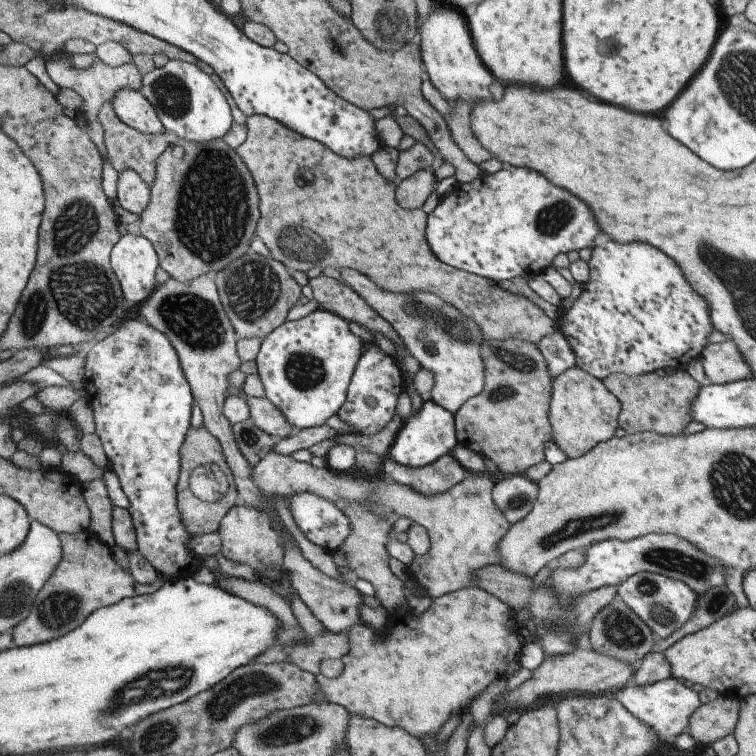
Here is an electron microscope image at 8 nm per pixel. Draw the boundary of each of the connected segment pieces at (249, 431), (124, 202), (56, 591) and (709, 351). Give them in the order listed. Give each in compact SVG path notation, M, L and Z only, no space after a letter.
M252 419L236 423L232 427L237 446L252 467L255 467L265 456L272 454L277 442L277 434L263 431Z
M135 170L121 172L118 176L117 199L123 209L140 216L149 206L151 198L150 186Z
M91 528L76 534L61 533L59 536L64 548L64 560L61 560L48 584L41 588L31 614L12 630L17 646L33 646L69 634L93 612L136 596L135 578L128 569L119 566L110 547Z
M731 340L706 345L699 360L707 380L713 385L723 385L751 378L751 370L745 364L739 350Z

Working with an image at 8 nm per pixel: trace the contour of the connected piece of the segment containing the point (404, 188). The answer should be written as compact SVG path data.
M432 169L421 170L412 178L397 183L396 200L405 209L423 209L436 188L435 172Z

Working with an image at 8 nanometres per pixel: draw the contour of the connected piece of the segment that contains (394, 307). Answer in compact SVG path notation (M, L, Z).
M345 268L340 274L341 281L361 294L394 327L411 354L423 368L432 372L432 400L436 404L456 414L467 400L484 392L485 358L480 352L484 333L475 318L467 318L465 312L459 312L457 306L448 304L444 297L433 292L389 292L359 270Z

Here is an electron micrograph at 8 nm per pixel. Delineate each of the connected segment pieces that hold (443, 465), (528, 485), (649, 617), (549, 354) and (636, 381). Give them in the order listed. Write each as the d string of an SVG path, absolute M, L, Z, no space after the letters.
M452 453L425 468L407 468L407 466L395 462L393 458L389 458L388 454L382 458L384 475L425 496L444 495L457 484L461 484L469 474Z
M513 475L493 488L493 502L512 525L527 518L539 496L540 484L524 475Z
M639 572L616 586L616 595L647 626L655 639L667 638L689 619L695 608L695 595L683 582L667 576Z
M559 330L545 336L541 342L537 342L537 348L544 353L545 360L548 361L549 374L551 374L553 382L557 376L561 376L569 368L577 365L577 356L575 356L569 340Z
M686 370L673 371L665 376L649 373L638 376L611 375L600 382L617 398L620 405L618 426L625 435L654 432L661 436L681 435L689 424L689 402L697 395L699 385Z

